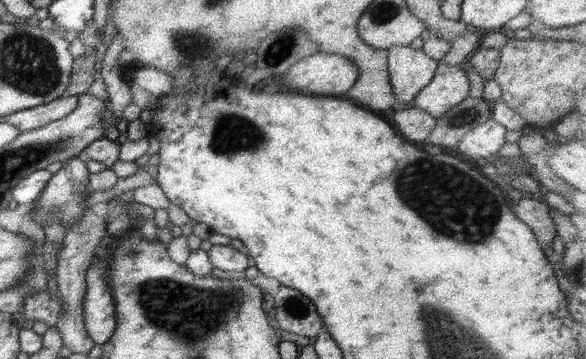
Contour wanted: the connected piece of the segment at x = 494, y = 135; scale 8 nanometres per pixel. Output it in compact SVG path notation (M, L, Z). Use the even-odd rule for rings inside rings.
M489 118L481 125L463 134L456 143L457 149L470 159L486 159L497 151L504 143L504 128L501 124Z

